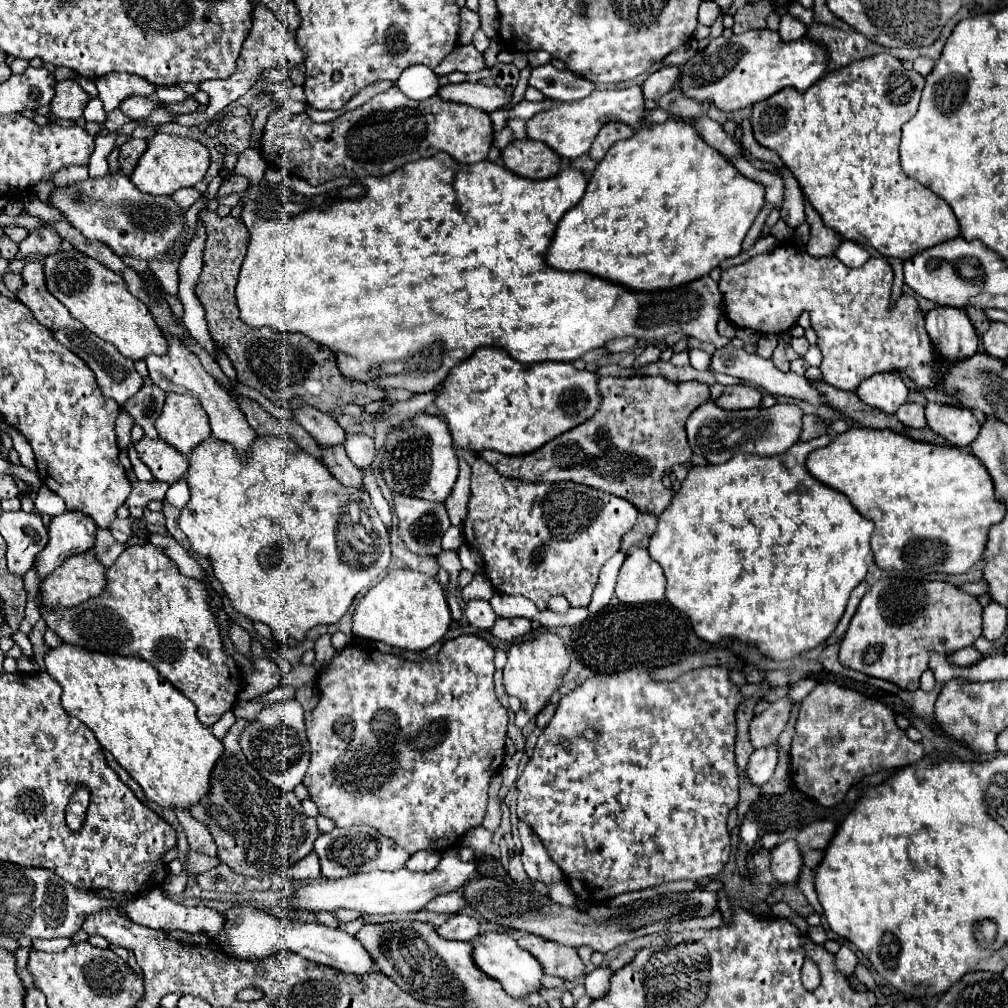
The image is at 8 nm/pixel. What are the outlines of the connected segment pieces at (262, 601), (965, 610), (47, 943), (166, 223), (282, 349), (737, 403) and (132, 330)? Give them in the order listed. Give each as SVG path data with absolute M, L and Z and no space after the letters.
M256 436L252 442L252 448L240 456L230 444L224 444L222 440L208 438L200 446L196 446L190 454L190 468L186 472L186 482L190 486L190 500L182 508L180 514L180 530L188 536L194 552L200 556L206 556L212 562L214 576L222 582L234 610L250 620L260 620L268 624L276 640L284 642L288 638L302 640L306 636L306 630L318 624L334 624L340 622L340 618L346 614L350 608L354 596L370 586L374 586L382 574L388 570L390 564L390 540L388 540L388 530L384 530L384 522L380 520L376 508L372 506L370 496L362 488L344 488L326 468L316 460L314 456L308 456L308 452L300 452L292 440L276 440L274 436Z
M884 578L872 584L856 614L850 620L850 626L840 642L840 662L846 668L864 672L874 678L888 680L900 688L916 690L920 674L928 668L928 650L940 654L952 654L970 646L982 634L982 606L970 594L960 592L954 584L948 582L920 582L908 578Z
M56 938L56 940L34 940L34 950L42 952L64 952L72 944L70 938Z
M108 174L104 178L88 178L80 184L74 184L70 188L56 188L52 194L52 206L62 210L64 216L68 218L68 222L78 228L86 238L90 240L100 240L104 244L108 244L118 256L134 256L140 258L144 262L152 262L152 260L180 260L184 256L184 244L178 244L178 238L184 234L184 226L186 226L186 210L182 210L170 196L152 196L152 194L144 194L140 192L128 176L124 174Z
M202 210L200 216L206 224L208 240L204 248L204 266L200 282L196 286L196 296L206 310L208 330L214 342L228 354L232 366L238 372L240 384L252 386L278 406L288 406L290 398L298 396L306 404L326 414L332 414L346 404L366 406L368 402L382 400L386 396L386 390L372 382L360 382L344 376L338 370L334 352L322 344L316 344L312 338L304 334L276 332L270 328L264 328L262 332L260 328L252 328L240 322L234 286L248 250L248 228L242 220L236 220L232 216L220 218L210 210Z
M736 384L726 386L722 396L718 398L718 406L724 410L742 410L742 408L756 408L762 402L762 392L750 384Z
M60 250L56 256L44 258L44 274L48 292L52 292L52 296L56 296L56 300L60 300L92 334L114 344L126 358L144 360L150 354L162 356L168 352L168 340L156 326L148 308L128 292L120 274L78 250Z

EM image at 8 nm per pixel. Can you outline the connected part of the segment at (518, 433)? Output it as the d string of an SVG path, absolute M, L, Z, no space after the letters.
M484 346L452 368L434 400L434 406L446 420L452 440L458 448L468 448L472 452L496 450L502 454L528 454L562 432L588 420L600 406L600 394L596 390L594 372L578 370L570 362L520 364L504 350Z

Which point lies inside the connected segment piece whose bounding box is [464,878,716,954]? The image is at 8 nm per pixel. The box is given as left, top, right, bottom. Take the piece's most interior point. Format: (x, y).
(518, 905)

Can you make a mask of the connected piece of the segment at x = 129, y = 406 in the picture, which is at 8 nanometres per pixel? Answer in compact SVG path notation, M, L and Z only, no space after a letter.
M150 384L150 386L142 386L140 392L124 404L124 408L130 412L134 422L144 428L148 438L158 438L156 428L154 428L154 420L160 416L160 410L164 406L164 398L166 398L166 392L160 390L158 386Z

